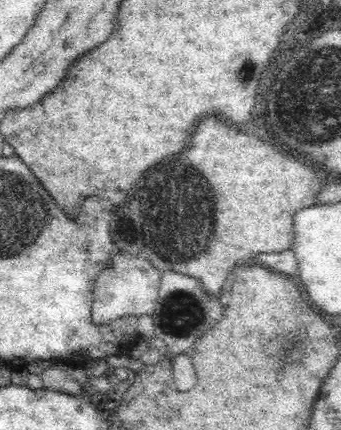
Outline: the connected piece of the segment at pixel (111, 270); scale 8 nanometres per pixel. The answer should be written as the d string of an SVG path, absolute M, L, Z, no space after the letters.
M115 255L111 266L100 276L95 285L95 303L93 303L92 320L95 324L105 323L119 316L151 316L158 306L160 272L145 257Z

